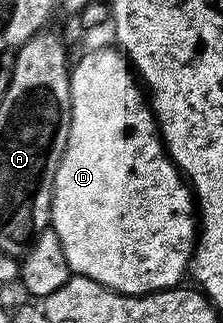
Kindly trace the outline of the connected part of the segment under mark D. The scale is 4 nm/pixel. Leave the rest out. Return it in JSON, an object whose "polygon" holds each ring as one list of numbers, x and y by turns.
{"polygon":[[115,47,112,48,96,48,93,52,86,53,77,64,75,61,71,65,70,134,66,142,66,150,62,154,62,158,58,162,58,170,54,174,50,227,58,234,58,238,62,242,62,250,66,254,68,267,75,275,94,278,94,282,102,282,102,286,112,288,124,296,144,296,147,292,161,292,167,288,177,287,183,281,180,279,183,278,184,272,186,276,189,271,194,255,194,241,198,236,198,220,194,215,194,193,186,183,180,169,172,163,172,157,168,155,164,147,164,142,160,138,160,129,149,101,146,99,141,85,134,79,133,69,130,67,125,53]]}

